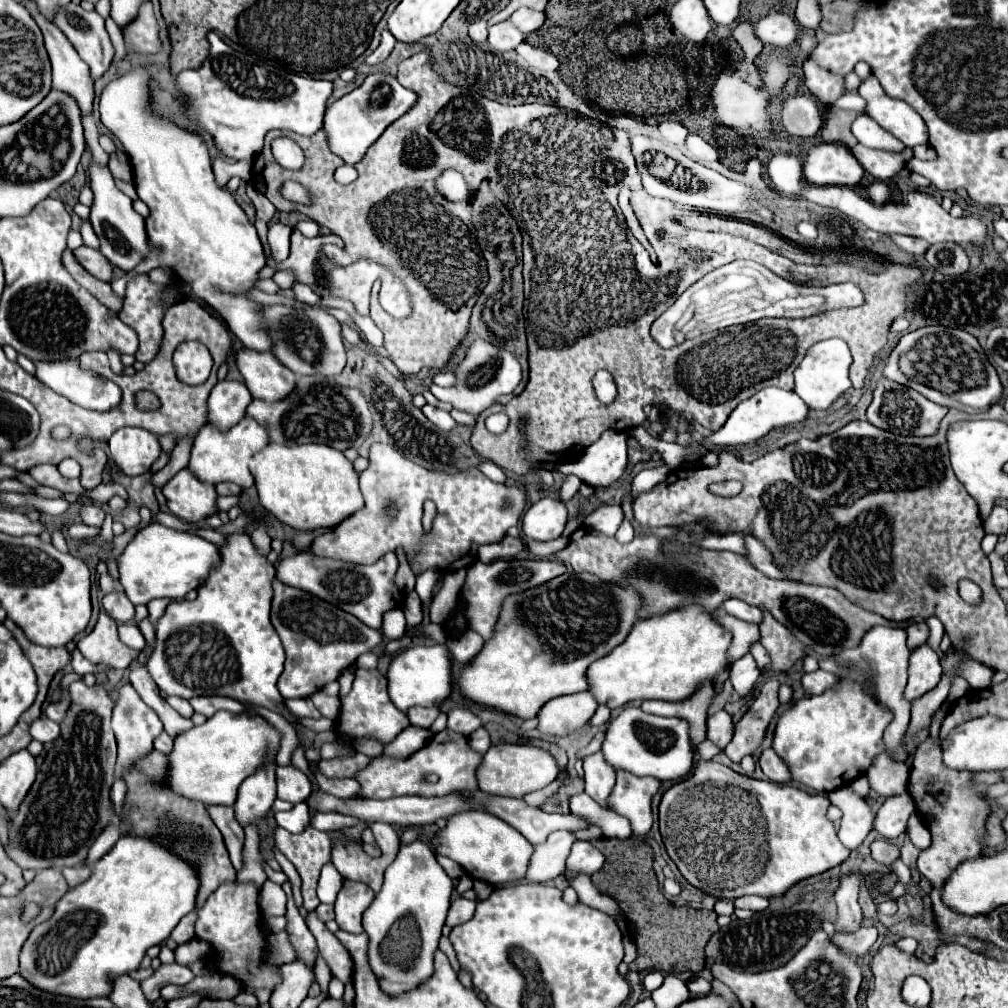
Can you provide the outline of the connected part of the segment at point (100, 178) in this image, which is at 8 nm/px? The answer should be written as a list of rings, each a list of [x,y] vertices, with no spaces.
[[[91,162],[91,168],[89,168],[89,174],[91,174],[91,180],[89,180],[89,186],[93,188],[95,192],[95,200],[93,200],[93,206],[91,206],[91,224],[93,224],[93,230],[101,242],[99,246],[99,252],[117,268],[121,270],[135,270],[145,258],[147,254],[151,254],[153,250],[157,250],[151,242],[149,242],[149,236],[145,232],[145,220],[141,214],[137,214],[133,210],[133,202],[129,196],[125,196],[113,182],[113,176],[109,172],[109,168],[97,168],[93,162]]]

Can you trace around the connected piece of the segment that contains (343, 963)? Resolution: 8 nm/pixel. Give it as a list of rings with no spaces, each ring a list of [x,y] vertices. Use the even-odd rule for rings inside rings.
[[[309,912],[307,926],[309,926],[311,934],[313,934],[315,940],[317,940],[319,954],[325,958],[327,966],[331,968],[331,974],[333,974],[335,978],[339,978],[341,982],[351,982],[353,960],[351,960],[349,952],[343,948],[343,944],[327,930],[327,926],[317,918],[315,912]]]

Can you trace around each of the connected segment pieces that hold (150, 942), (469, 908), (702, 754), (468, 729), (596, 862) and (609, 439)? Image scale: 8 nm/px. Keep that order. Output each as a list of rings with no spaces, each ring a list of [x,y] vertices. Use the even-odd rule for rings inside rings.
[[[121,836],[117,844],[93,866],[93,874],[83,884],[71,888],[57,904],[49,920],[33,928],[19,954],[19,974],[43,992],[67,998],[105,998],[113,990],[113,974],[121,976],[137,970],[147,950],[169,938],[183,916],[195,910],[197,874],[173,854],[145,838]]]
[[[459,896],[459,898],[455,898],[453,902],[451,902],[451,908],[449,908],[449,912],[447,912],[447,926],[459,926],[459,924],[463,924],[463,922],[467,922],[471,916],[473,916],[473,912],[475,912],[475,902],[473,900],[467,900],[467,898],[463,898],[463,896]]]
[[[705,740],[705,742],[701,742],[699,746],[697,746],[697,762],[699,760],[711,760],[715,754],[719,752],[719,748],[717,746],[713,746],[709,740]]]
[[[455,708],[447,716],[449,716],[447,728],[455,730],[455,732],[459,732],[463,736],[469,736],[471,732],[475,732],[481,726],[481,720],[475,714],[471,714],[469,710],[465,710],[465,708]]]
[[[575,842],[571,846],[571,852],[565,860],[565,880],[569,880],[569,874],[595,874],[603,868],[605,856],[591,844],[591,842]]]
[[[605,430],[597,442],[593,442],[581,458],[569,464],[559,464],[563,474],[577,474],[585,484],[593,488],[605,488],[621,478],[627,464],[627,433]]]

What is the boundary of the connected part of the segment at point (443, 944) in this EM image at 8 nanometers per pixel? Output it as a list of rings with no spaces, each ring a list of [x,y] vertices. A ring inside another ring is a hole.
[[[441,936],[441,940],[439,940],[439,950],[447,954],[447,958],[449,958],[449,962],[451,962],[451,968],[453,968],[455,972],[459,972],[459,962],[457,962],[457,958],[455,958],[453,946],[451,946],[451,942],[449,942],[447,936]]]

